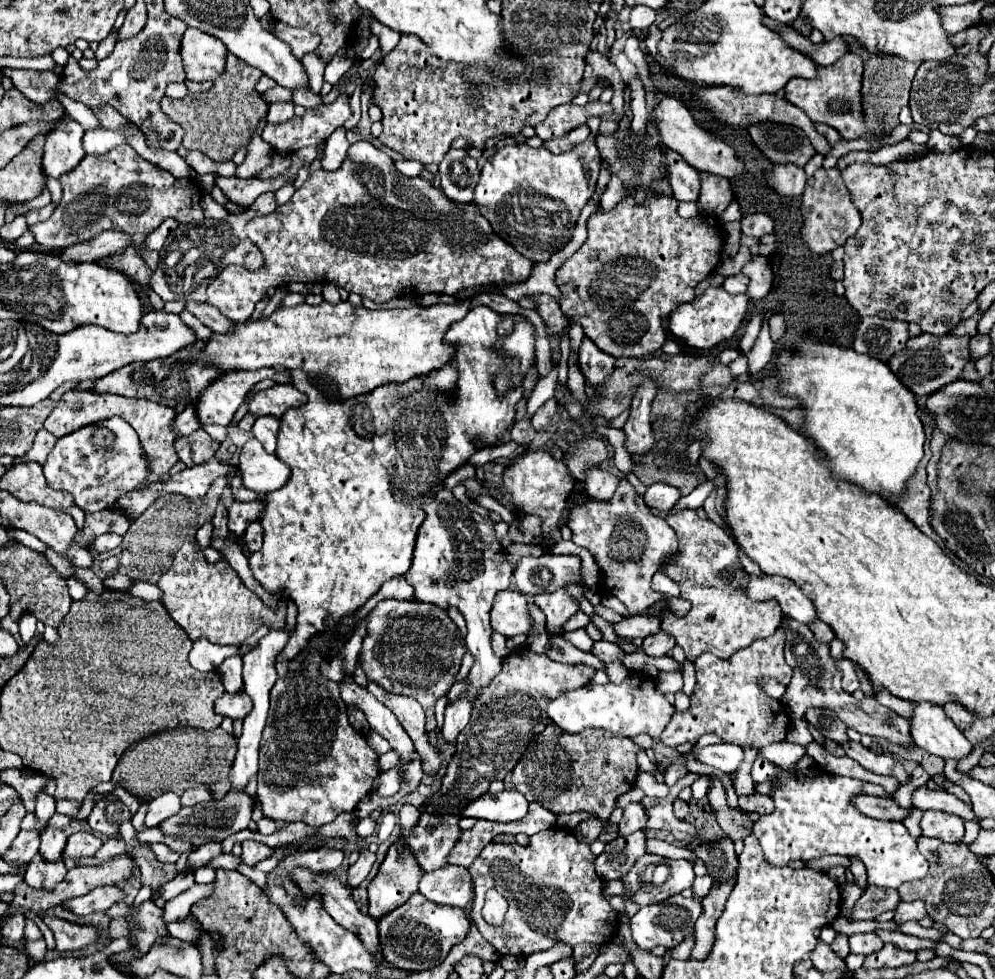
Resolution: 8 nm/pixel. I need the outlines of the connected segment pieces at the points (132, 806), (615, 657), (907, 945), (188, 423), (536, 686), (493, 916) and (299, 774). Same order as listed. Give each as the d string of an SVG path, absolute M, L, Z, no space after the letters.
M122 787L116 788L115 790L111 791L110 794L118 797L118 799L128 807L129 811L131 812L130 820L132 820L133 816L139 808L139 803L135 797L133 797Z
M601 640L596 642L591 653L603 661L622 661L625 653L612 642Z
M876 929L875 933L879 935L884 943L894 943L900 949L907 951L918 952L922 949L934 950L936 947L936 941L906 935L899 931L891 932L887 930Z
M187 407L183 413L179 413L179 415L175 417L175 425L173 425L173 427L175 427L175 431L177 431L179 435L189 435L189 433L201 429L201 423L199 423L199 419L197 419L195 407Z
M527 647L513 651L507 659L503 659L499 677L495 677L495 681L483 689L483 695L479 695L475 701L469 725L457 737L457 753L447 767L439 793L435 793L421 807L421 819L407 837L415 861L425 873L447 865L447 853L453 849L461 833L457 827L459 809L469 805L471 799L487 793L491 781L505 779L505 775L511 773L519 757L525 753L531 737L549 725L547 713L543 713L547 701L553 701L567 689L587 685L593 675L593 667L563 665L551 661L547 655L535 655Z
M496 889L488 890L485 897L485 907L483 907L485 921L493 923L493 925L501 925L505 919L505 911L507 911L507 901Z
M309 653L303 661L303 671L277 679L271 689L271 709L259 753L257 799L261 803L263 815L267 819L273 819L277 825L303 821L311 827L321 827L325 823L331 823L339 813L351 813L357 803L373 791L373 783L381 773L379 753L369 747L363 733L351 727L347 719L347 705L339 693L339 683L333 683L319 673L319 661L319 653Z

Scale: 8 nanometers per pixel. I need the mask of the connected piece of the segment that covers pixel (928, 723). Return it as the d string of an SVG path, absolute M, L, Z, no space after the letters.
M919 703L911 719L911 735L917 747L943 757L961 761L973 749L965 735L945 717L943 707L931 703Z

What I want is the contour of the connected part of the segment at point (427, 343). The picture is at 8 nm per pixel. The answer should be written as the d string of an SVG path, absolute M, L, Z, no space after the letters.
M471 297L447 305L411 305L405 309L365 309L363 305L355 307L349 301L339 301L337 305L321 301L317 307L301 303L291 309L279 309L269 319L235 323L235 337L219 337L219 333L215 333L207 341L203 355L211 361L211 365L221 369L259 369L275 365L281 365L287 371L303 369L311 381L315 381L315 377L323 377L325 381L333 383L337 381L337 393L341 393L343 399L349 399L355 395L371 393L373 389L387 383L407 383L413 377L427 375L447 365L455 357L455 345L447 345L447 341L443 341L443 335L455 321L461 321L467 315L469 303Z

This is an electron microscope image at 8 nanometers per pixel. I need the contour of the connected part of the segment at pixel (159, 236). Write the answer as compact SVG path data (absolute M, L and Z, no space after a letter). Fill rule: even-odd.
M167 221L167 223L163 223L163 225L159 225L149 237L147 237L147 247L149 249L161 249L163 247L163 243L165 243L165 239L167 239L167 235L173 231L177 227L177 221Z

